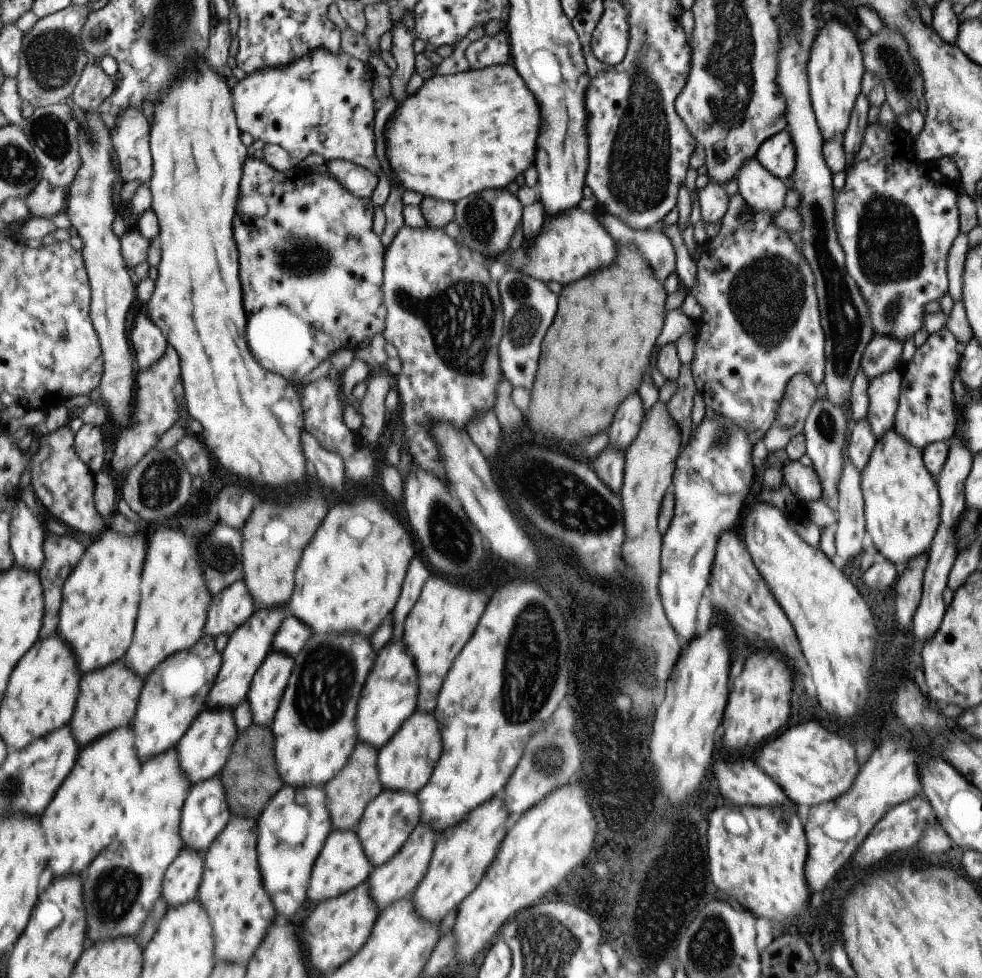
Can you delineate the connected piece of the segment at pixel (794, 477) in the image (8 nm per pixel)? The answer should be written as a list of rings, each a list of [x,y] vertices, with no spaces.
[[[791,461],[781,472],[783,483],[801,503],[822,498],[822,486],[815,468],[803,466],[798,461]]]

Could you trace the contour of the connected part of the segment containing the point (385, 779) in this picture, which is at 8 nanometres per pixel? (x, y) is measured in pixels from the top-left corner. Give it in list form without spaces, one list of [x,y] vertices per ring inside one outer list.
[[[415,711],[398,733],[383,748],[380,748],[378,769],[384,788],[418,793],[434,776],[435,766],[444,753],[443,746],[441,728],[435,714]]]

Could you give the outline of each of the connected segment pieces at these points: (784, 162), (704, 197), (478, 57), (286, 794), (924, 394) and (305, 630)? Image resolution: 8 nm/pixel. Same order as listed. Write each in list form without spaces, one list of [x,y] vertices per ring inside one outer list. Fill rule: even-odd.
[[[787,128],[763,141],[754,157],[778,179],[787,178],[794,172],[796,165],[795,149]]]
[[[709,180],[703,188],[696,190],[696,198],[700,208],[701,222],[719,222],[726,213],[728,196],[724,186],[718,182]]]
[[[504,29],[493,37],[484,35],[466,49],[466,57],[473,69],[486,69],[512,62],[510,35]]]
[[[287,785],[271,800],[259,817],[258,857],[264,885],[270,892],[276,910],[279,910],[277,914],[283,914],[287,918],[293,916],[303,906],[303,902],[309,900],[308,893],[315,863],[326,845],[326,840],[335,829],[327,802],[328,796],[323,785],[309,785],[306,788]],[[296,802],[303,803],[309,814],[303,842],[295,842],[295,838],[287,838],[287,834],[283,834],[283,830],[291,826],[287,810],[291,810],[291,806],[295,806]]]
[[[941,329],[928,334],[925,342],[915,347],[912,359],[906,362],[900,371],[893,430],[920,451],[926,444],[949,441],[954,433],[956,414],[951,381],[956,372],[959,351],[957,341],[949,329]]]
[[[289,615],[279,629],[278,636],[275,637],[273,651],[283,651],[296,658],[313,635],[314,630],[311,627],[300,618]]]

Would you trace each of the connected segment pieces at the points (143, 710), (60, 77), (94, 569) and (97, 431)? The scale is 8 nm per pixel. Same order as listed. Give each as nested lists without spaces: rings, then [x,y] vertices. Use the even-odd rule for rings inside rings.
[[[205,634],[193,648],[167,657],[153,674],[145,678],[145,688],[133,722],[138,755],[145,758],[142,762],[171,747],[177,748],[193,721],[207,708],[209,693],[222,667],[222,654],[215,646],[215,637]]]
[[[71,5],[62,11],[53,13],[45,18],[38,19],[36,24],[24,33],[23,48],[21,51],[21,64],[18,72],[18,91],[22,100],[28,102],[33,108],[64,103],[71,97],[81,74],[88,65],[88,50],[84,47],[83,29],[92,14],[91,8],[86,5]]]
[[[111,527],[95,540],[66,582],[58,628],[71,646],[75,646],[83,672],[109,666],[127,654],[133,642],[141,598],[141,574],[149,549],[143,534],[135,533],[127,538]]]
[[[84,423],[76,432],[75,446],[77,454],[92,468],[97,474],[103,468],[107,468],[105,462],[105,434],[101,425]]]

